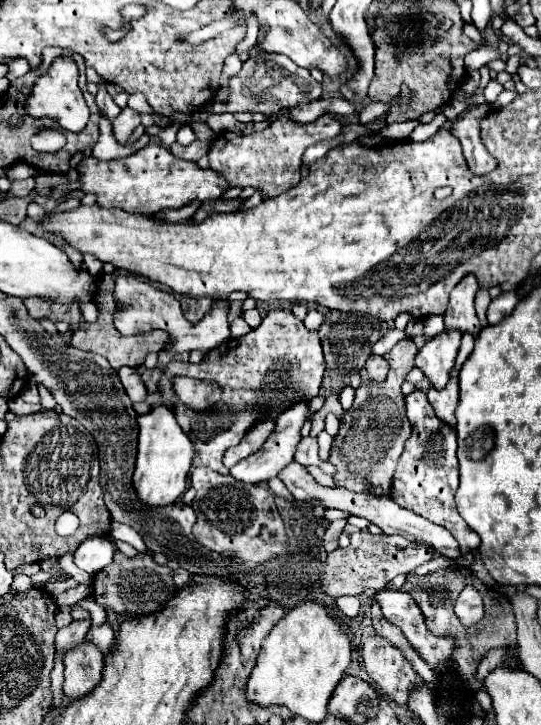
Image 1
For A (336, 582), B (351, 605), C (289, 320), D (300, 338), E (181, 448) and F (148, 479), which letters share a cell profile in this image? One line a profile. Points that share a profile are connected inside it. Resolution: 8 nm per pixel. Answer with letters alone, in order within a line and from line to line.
A
B
C D
E F

